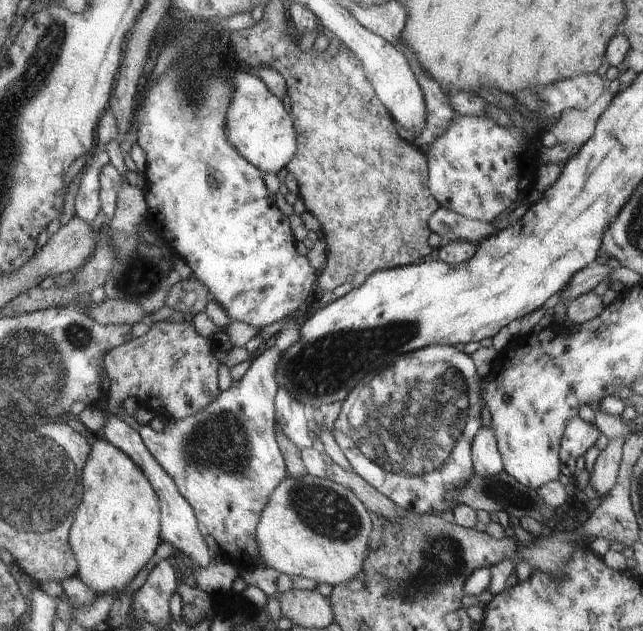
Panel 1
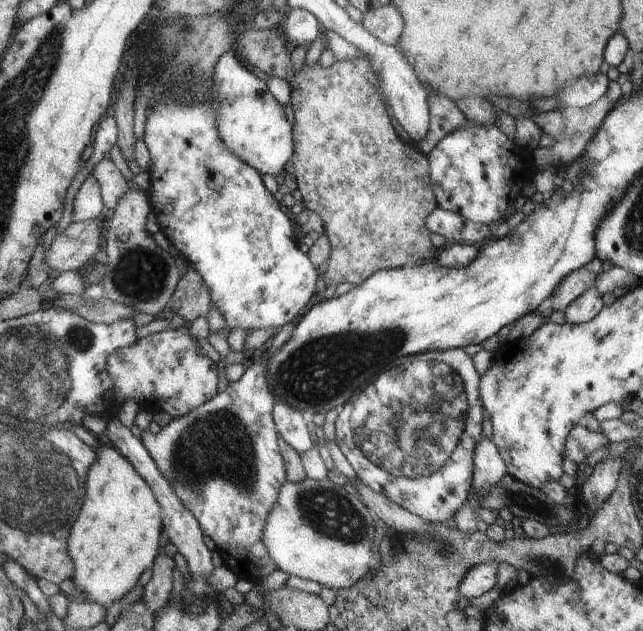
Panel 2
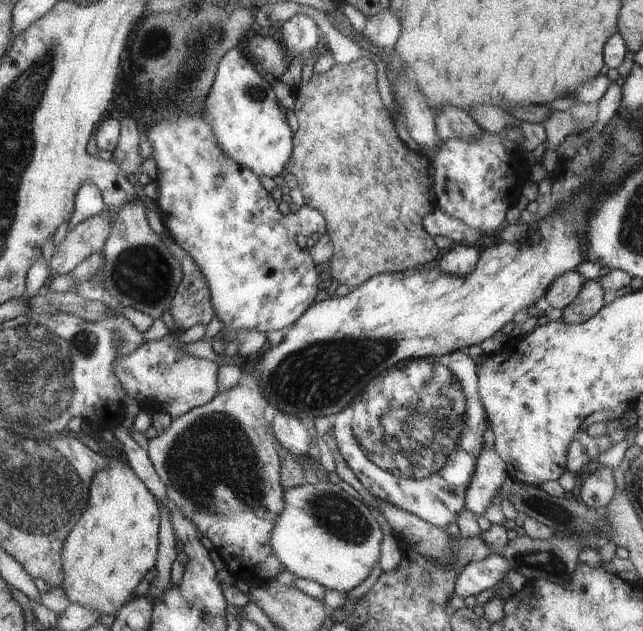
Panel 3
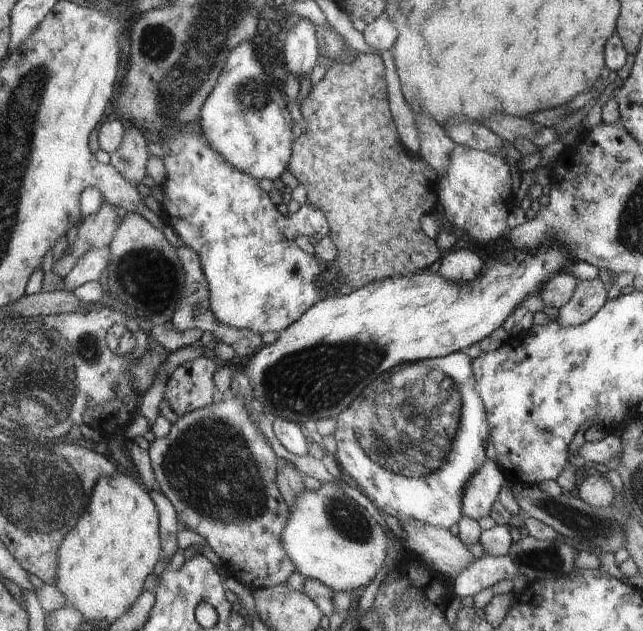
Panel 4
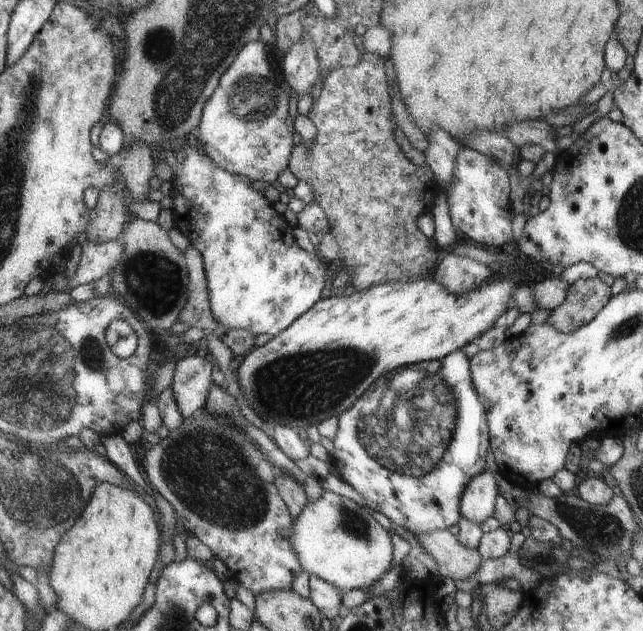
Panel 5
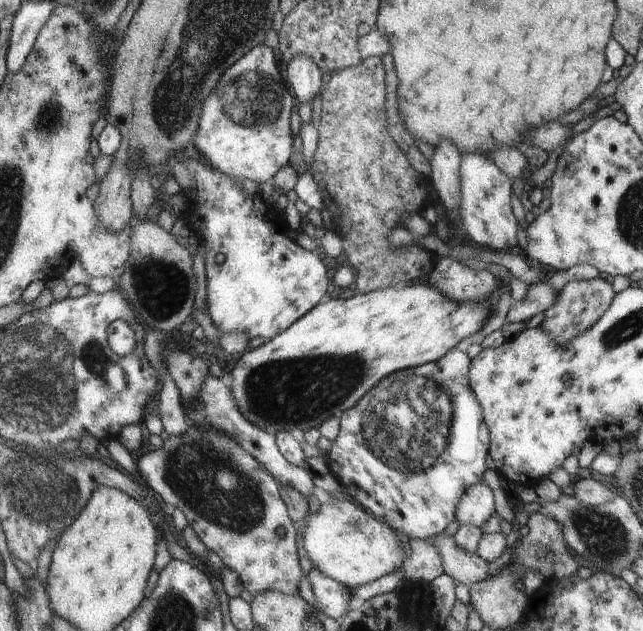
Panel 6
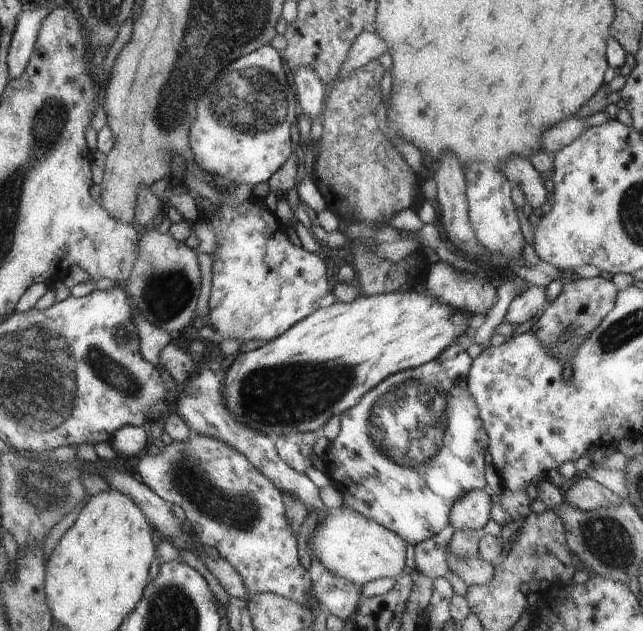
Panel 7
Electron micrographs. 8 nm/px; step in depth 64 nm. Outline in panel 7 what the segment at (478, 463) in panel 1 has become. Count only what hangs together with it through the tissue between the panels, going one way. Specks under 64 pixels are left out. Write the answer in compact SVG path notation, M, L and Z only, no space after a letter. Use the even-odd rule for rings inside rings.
M469 490L461 500L455 502L451 510L449 524L455 530L481 530L491 518L493 498L491 492L485 490Z

